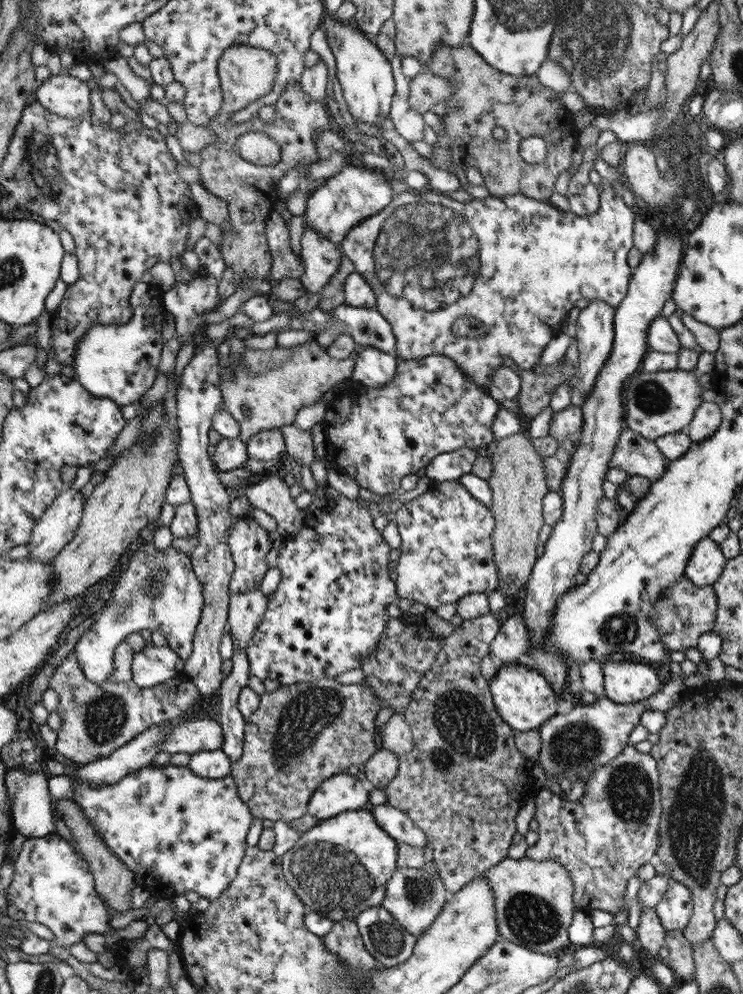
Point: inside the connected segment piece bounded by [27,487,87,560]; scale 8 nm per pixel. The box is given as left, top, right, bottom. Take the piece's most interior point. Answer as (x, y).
(53, 532)

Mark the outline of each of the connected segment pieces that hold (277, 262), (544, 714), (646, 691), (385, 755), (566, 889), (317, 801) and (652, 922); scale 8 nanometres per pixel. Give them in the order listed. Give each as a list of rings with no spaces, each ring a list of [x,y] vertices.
[[[276,210],[271,212],[267,220],[267,241],[272,260],[271,274],[279,281],[286,277],[293,279],[302,278],[304,275],[304,264],[302,258],[298,257],[290,245],[290,228],[288,222]]]
[[[508,663],[500,666],[497,674],[489,682],[489,689],[498,714],[514,730],[540,728],[548,719],[557,714],[558,702],[563,698],[554,692],[552,685],[538,671],[522,663]]]
[[[603,661],[603,696],[618,704],[648,700],[662,689],[662,679],[650,665],[632,661]]]
[[[384,747],[376,751],[364,764],[366,781],[376,789],[384,789],[396,776],[399,758]]]
[[[507,856],[496,866],[486,869],[483,878],[493,893],[499,934],[509,942],[539,954],[551,955],[570,949],[568,929],[577,909],[573,902],[573,883],[565,870],[554,860],[532,860],[525,856],[520,859]]]
[[[342,773],[324,780],[307,804],[307,812],[316,818],[332,818],[344,810],[358,810],[368,802],[368,790],[358,778]]]
[[[643,908],[639,926],[635,931],[642,950],[658,958],[658,952],[665,945],[666,930],[662,927],[655,908]]]

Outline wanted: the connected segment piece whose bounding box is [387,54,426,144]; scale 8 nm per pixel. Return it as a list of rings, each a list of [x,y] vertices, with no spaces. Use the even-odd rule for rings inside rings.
[[[396,54],[387,56],[387,58],[395,80],[394,98],[392,98],[392,108],[390,108],[389,114],[392,124],[403,142],[410,144],[415,140],[424,140],[426,122],[424,122],[422,113],[414,110],[408,104],[408,95],[411,94],[413,79],[402,72],[402,58]]]

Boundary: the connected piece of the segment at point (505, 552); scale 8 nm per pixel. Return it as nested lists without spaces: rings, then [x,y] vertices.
[[[518,432],[487,445],[493,472],[488,480],[493,492],[489,507],[495,518],[492,541],[494,560],[498,567],[498,586],[503,595],[515,596],[531,576],[538,558],[539,533],[544,527],[543,500],[550,491],[545,472],[545,460],[534,449],[531,438]]]

